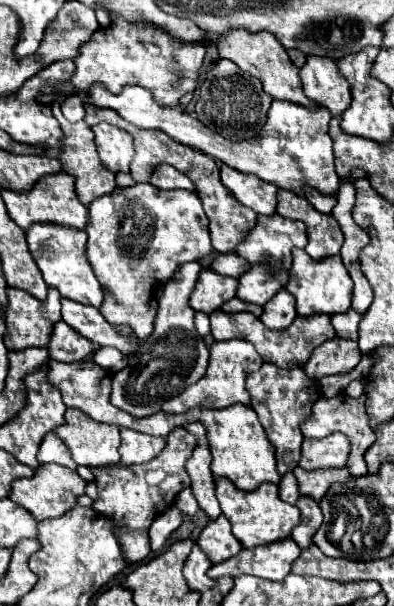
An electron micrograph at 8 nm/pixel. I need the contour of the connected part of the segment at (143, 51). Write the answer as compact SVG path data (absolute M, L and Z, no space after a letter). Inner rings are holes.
M112 16L110 28L94 32L94 36L82 44L70 82L82 92L90 90L90 84L106 84L108 92L120 92L126 84L142 86L150 90L160 106L172 108L180 96L194 92L204 54L206 46L202 44L180 44L152 24L130 24L120 16Z

